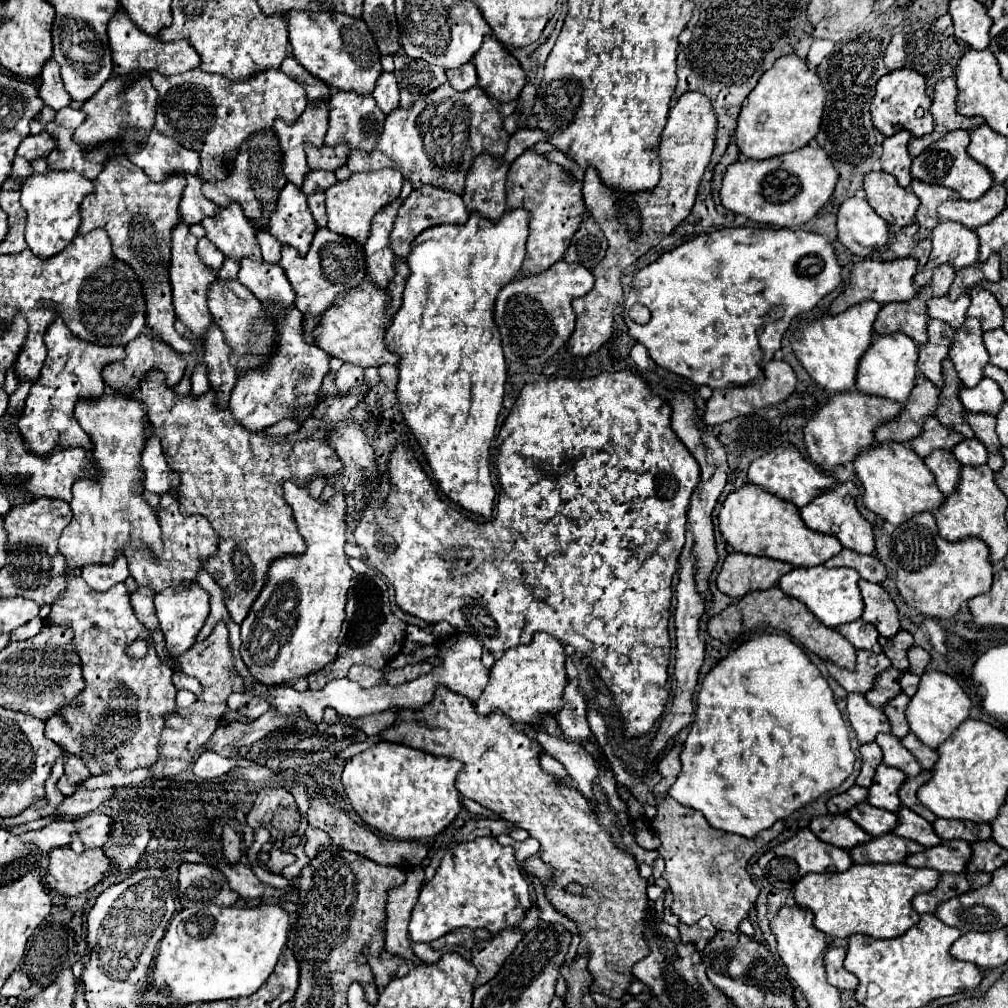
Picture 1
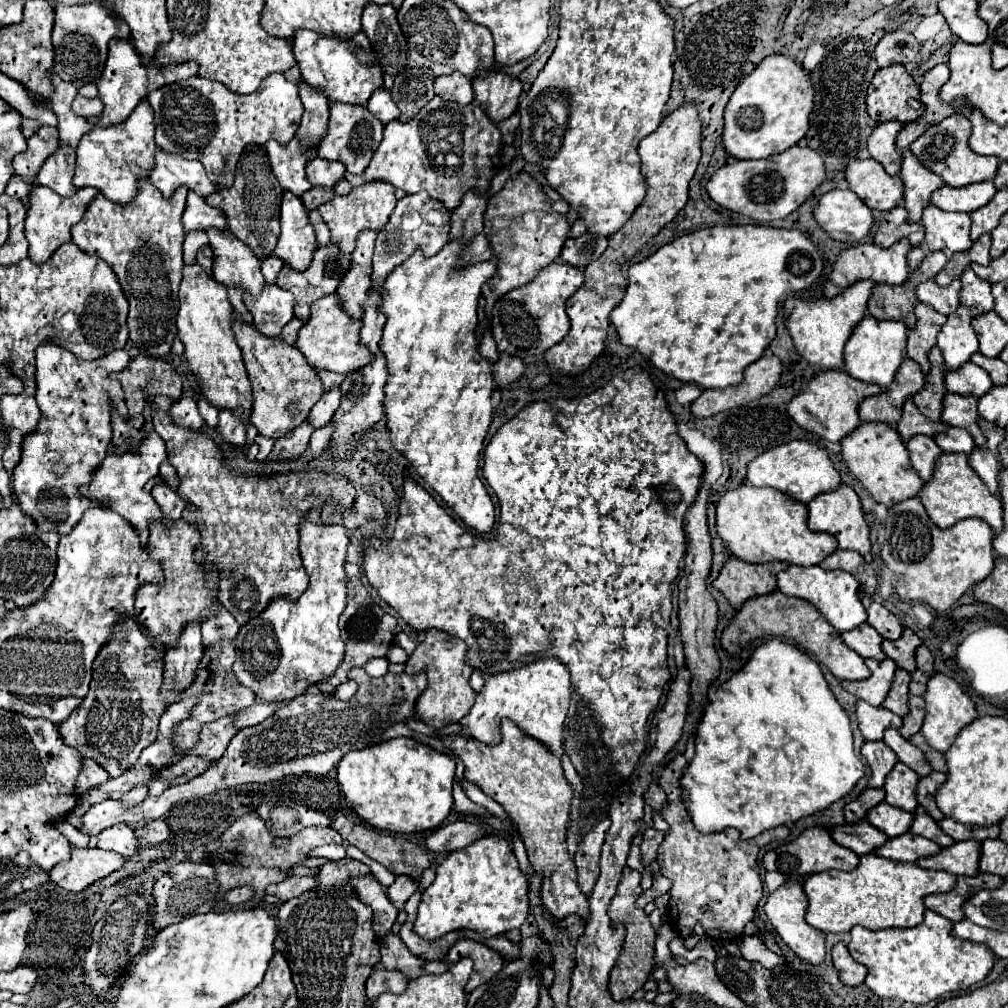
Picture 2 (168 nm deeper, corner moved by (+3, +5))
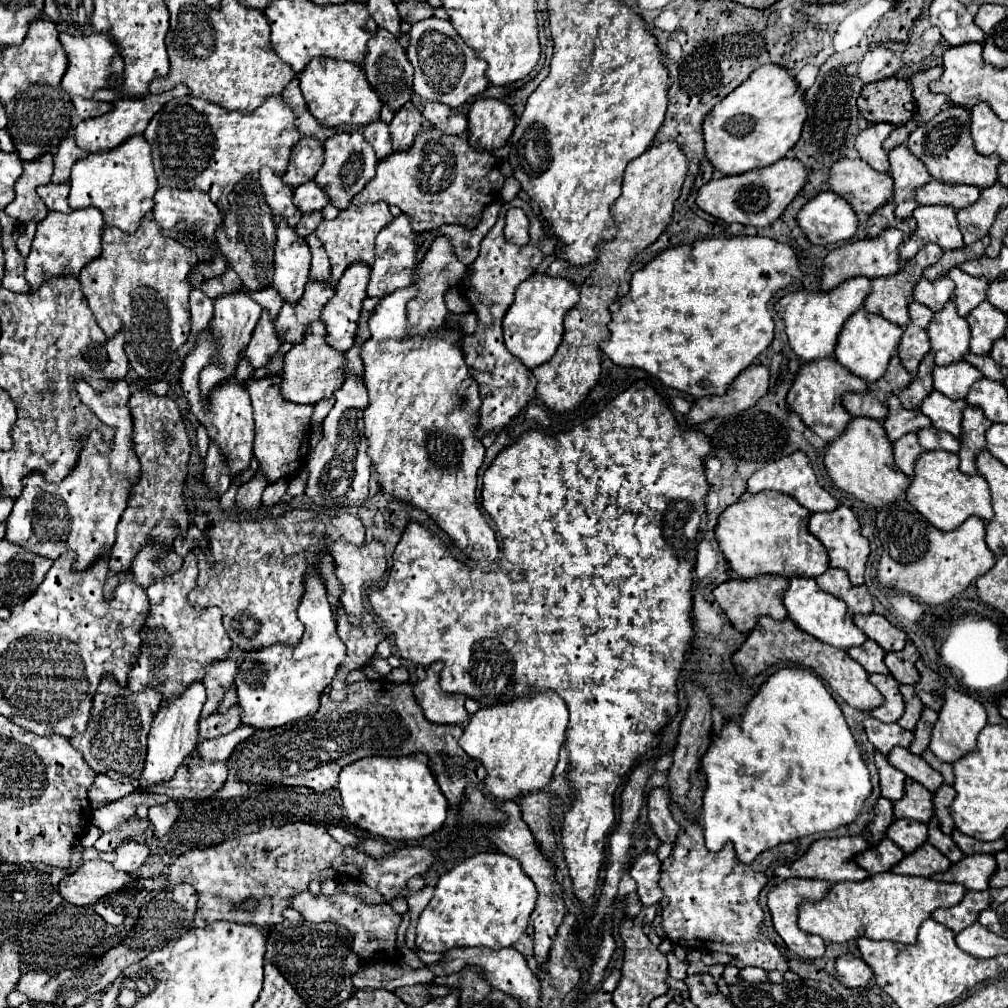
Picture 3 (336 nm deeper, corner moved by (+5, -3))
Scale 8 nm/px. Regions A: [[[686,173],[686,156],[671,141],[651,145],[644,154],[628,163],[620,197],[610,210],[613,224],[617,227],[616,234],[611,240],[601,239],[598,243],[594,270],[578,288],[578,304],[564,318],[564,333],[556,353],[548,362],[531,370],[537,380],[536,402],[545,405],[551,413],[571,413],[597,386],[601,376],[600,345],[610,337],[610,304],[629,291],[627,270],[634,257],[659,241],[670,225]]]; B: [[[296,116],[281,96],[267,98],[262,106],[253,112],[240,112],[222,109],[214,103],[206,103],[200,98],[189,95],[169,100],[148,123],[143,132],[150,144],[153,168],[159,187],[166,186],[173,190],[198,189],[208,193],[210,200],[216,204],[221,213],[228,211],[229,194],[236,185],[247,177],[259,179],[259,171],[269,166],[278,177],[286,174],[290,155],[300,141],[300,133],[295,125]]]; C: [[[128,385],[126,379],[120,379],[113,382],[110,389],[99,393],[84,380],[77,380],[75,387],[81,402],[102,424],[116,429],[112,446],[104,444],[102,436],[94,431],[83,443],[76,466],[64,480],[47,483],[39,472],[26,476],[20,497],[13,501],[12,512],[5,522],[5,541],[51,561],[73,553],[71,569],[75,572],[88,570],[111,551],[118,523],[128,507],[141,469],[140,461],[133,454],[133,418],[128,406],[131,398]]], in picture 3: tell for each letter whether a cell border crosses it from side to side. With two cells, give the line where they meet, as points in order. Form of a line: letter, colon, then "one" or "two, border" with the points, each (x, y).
A: one
B: one
C: one

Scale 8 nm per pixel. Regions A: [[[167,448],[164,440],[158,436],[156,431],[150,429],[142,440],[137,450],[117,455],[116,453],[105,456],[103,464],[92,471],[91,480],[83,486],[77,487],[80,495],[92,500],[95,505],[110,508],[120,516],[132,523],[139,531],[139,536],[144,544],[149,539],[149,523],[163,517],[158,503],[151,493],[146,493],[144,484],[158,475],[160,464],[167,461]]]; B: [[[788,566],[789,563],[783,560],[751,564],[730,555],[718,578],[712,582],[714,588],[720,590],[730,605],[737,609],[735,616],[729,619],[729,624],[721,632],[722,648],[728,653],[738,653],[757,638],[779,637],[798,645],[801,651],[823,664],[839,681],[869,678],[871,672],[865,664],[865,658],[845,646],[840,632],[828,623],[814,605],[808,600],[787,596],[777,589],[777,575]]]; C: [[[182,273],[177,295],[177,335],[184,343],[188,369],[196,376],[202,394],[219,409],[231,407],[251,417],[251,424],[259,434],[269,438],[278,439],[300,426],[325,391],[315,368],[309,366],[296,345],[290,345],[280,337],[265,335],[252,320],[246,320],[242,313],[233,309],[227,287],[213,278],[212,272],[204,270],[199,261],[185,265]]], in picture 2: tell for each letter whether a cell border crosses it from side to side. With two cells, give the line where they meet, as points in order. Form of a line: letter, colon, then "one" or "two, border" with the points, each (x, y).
A: one
B: two, border (777, 589), (769, 593), (749, 597), (737, 609)
C: two, border (233, 309), (229, 324), (251, 388), (249, 415)

